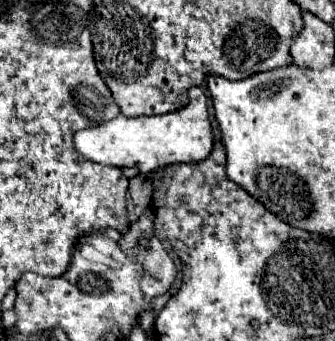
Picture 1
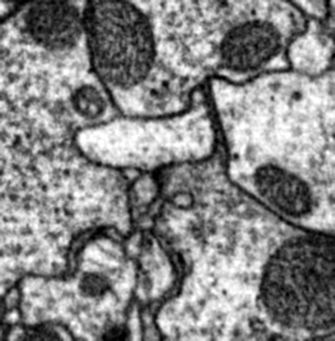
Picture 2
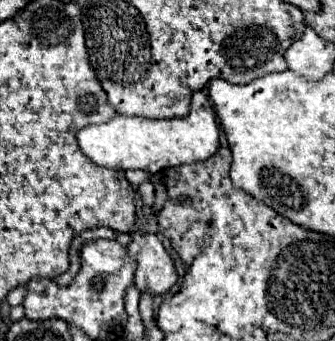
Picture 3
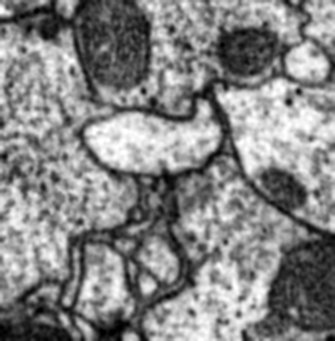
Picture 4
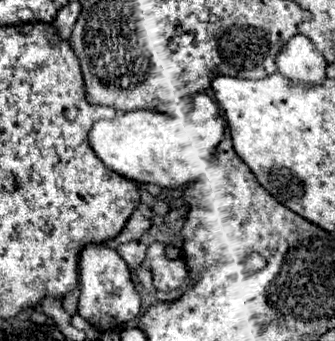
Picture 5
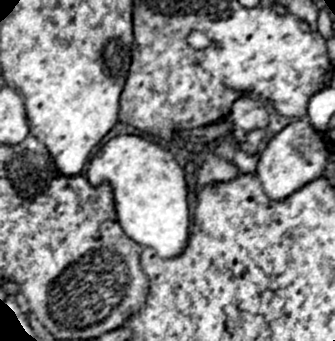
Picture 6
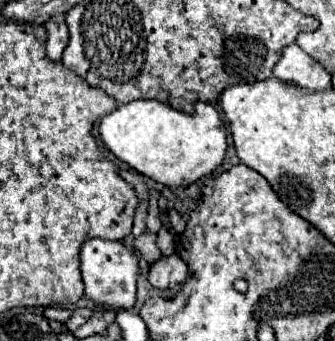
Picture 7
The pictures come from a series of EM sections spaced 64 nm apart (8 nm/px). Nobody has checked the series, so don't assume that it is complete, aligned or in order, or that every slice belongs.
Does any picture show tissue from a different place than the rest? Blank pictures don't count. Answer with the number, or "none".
none

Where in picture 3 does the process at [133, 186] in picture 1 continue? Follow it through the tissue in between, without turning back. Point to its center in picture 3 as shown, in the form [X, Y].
[148, 194]

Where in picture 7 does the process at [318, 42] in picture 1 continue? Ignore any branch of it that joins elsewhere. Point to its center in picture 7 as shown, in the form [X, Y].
[296, 67]

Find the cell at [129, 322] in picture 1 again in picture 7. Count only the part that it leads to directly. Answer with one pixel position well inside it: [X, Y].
[109, 269]

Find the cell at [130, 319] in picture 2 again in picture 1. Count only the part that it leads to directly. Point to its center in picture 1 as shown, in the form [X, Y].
[138, 338]

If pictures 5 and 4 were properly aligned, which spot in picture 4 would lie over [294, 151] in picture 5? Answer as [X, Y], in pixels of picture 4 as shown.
[296, 157]

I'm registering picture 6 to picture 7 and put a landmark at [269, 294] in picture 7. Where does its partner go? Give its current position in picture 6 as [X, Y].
[212, 17]

